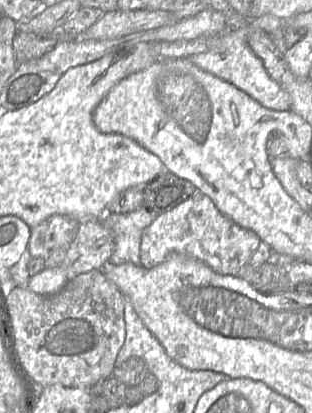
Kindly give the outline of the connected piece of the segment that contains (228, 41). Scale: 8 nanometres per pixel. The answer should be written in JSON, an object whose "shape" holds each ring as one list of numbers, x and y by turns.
{"shape":[[245,28,225,30,218,35,208,36,208,51,178,58,189,58,200,69,235,85,268,109,290,111,290,95,269,76,261,59,252,51]]}

